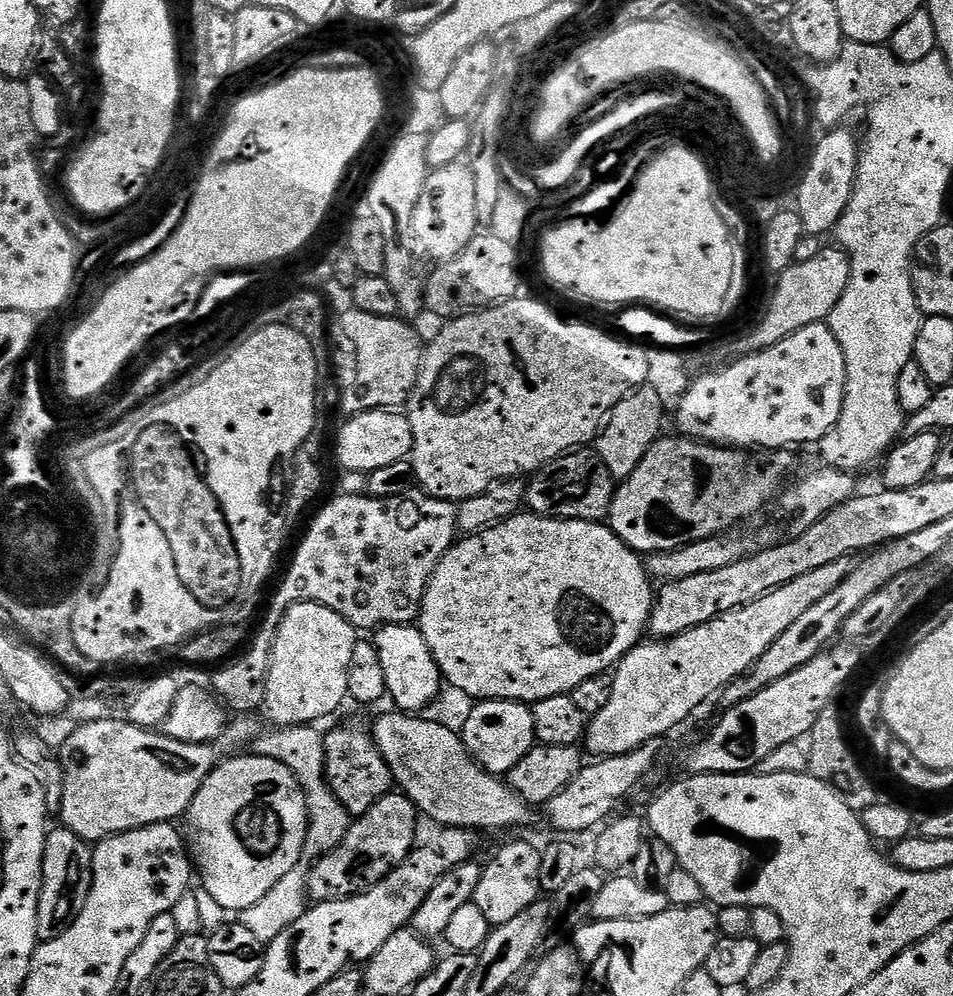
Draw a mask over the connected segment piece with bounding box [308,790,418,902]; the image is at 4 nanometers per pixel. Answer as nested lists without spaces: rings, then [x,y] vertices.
[[[399,790],[387,792],[366,814],[349,823],[346,838],[342,838],[336,849],[312,865],[308,879],[309,897],[316,902],[350,898],[388,877],[417,847],[416,816],[418,809],[410,797]]]

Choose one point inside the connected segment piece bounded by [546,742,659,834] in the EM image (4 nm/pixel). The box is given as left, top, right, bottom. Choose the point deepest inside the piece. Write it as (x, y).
(590, 800)

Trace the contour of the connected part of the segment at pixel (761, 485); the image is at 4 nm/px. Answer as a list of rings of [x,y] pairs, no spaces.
[[[679,434],[668,435],[661,435],[654,446],[646,450],[646,458],[638,462],[630,478],[619,481],[606,519],[612,532],[618,534],[626,546],[641,554],[673,552],[682,546],[721,535],[725,531],[723,528],[754,515],[771,499],[773,501],[785,485],[784,479],[792,468],[784,454],[773,455],[776,457],[769,464],[748,464],[747,458],[743,456],[745,453],[735,448],[706,444]]]

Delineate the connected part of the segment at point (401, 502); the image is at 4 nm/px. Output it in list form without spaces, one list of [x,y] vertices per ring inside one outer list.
[[[413,490],[401,496],[395,496],[394,498],[378,498],[377,496],[365,494],[362,496],[337,495],[335,499],[336,500],[330,501],[329,504],[317,514],[316,521],[309,526],[308,533],[304,536],[304,541],[297,546],[296,557],[293,558],[292,565],[289,566],[288,573],[285,574],[284,581],[281,582],[280,589],[277,590],[276,597],[272,600],[272,609],[269,610],[268,617],[265,618],[264,625],[261,626],[260,633],[256,636],[256,641],[254,641],[255,636],[251,641],[251,644],[253,643],[252,649],[250,649],[250,644],[247,651],[239,658],[233,659],[231,662],[225,663],[223,666],[217,667],[215,671],[213,671],[217,672],[212,676],[210,687],[233,713],[252,714],[255,713],[252,712],[255,708],[256,711],[263,709],[264,692],[268,689],[268,666],[272,655],[272,644],[276,641],[276,631],[282,622],[285,612],[287,612],[293,604],[321,604],[327,608],[333,608],[339,616],[346,618],[346,622],[350,622],[353,628],[357,630],[363,630],[363,628],[375,630],[384,627],[385,624],[412,624],[413,621],[419,617],[420,604],[424,600],[424,591],[428,588],[428,583],[434,574],[434,570],[438,566],[438,562],[452,549],[452,545],[455,544],[458,539],[458,529],[456,527],[456,523],[458,522],[457,505],[450,500],[439,500],[433,496],[429,496],[428,493],[423,490]]]

